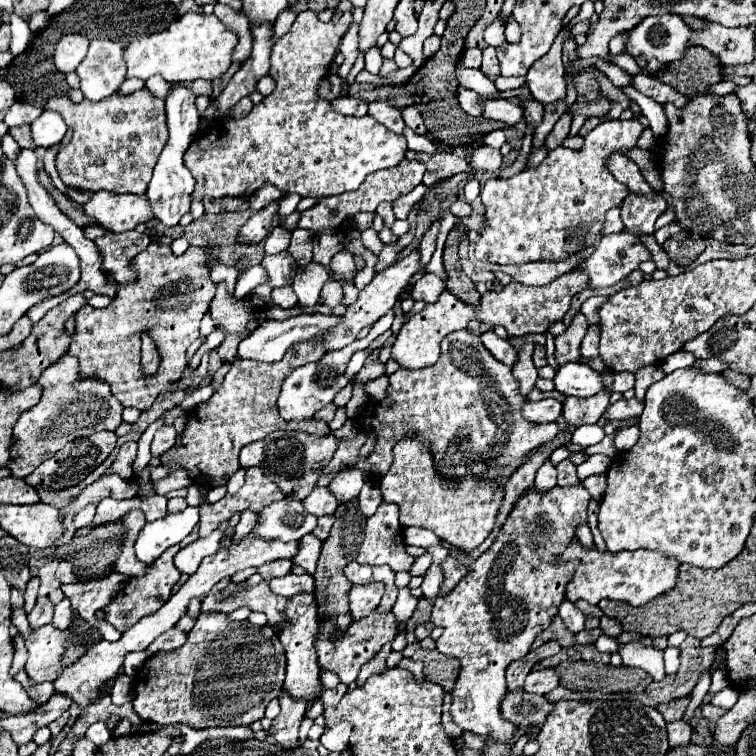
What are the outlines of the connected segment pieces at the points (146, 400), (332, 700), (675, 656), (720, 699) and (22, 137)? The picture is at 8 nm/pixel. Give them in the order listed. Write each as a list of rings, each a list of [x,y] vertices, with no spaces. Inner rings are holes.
[[[150,242],[146,250],[142,250],[134,260],[132,268],[138,270],[138,280],[134,284],[120,284],[118,296],[110,302],[110,306],[98,310],[84,306],[76,314],[76,336],[70,344],[68,354],[80,360],[82,376],[94,376],[110,384],[112,394],[124,404],[138,410],[150,410],[156,396],[172,382],[176,382],[186,368],[186,350],[200,336],[200,320],[208,310],[208,302],[212,302],[216,294],[216,284],[210,280],[210,270],[204,266],[208,252],[204,248],[190,246],[182,256],[174,256],[170,246],[160,242]],[[142,328],[148,328],[148,334],[154,338],[156,348],[162,356],[160,368],[156,376],[144,376],[140,364],[140,334]]]
[[[342,682],[336,686],[336,688],[332,688],[332,690],[326,690],[324,694],[322,694],[322,702],[324,702],[324,706],[336,706],[338,702],[340,702],[340,698],[346,694],[346,690],[348,690],[348,686],[344,686]]]
[[[666,648],[663,657],[666,674],[675,674],[680,665],[680,648]]]
[[[728,686],[726,690],[720,690],[718,694],[714,694],[712,704],[714,704],[714,706],[722,706],[722,708],[730,710],[730,708],[736,704],[736,700],[738,700],[738,690],[736,690],[736,688],[732,688],[732,686]]]
[[[28,124],[10,128],[10,136],[12,136],[22,148],[32,148],[32,150],[34,150],[34,144],[32,144],[32,138],[30,138],[30,126],[28,126]]]

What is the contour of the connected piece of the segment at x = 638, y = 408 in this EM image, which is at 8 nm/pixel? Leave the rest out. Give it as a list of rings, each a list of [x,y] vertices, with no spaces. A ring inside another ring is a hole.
[[[632,398],[632,400],[618,400],[606,408],[608,420],[626,420],[626,418],[640,418],[644,410],[644,400]]]

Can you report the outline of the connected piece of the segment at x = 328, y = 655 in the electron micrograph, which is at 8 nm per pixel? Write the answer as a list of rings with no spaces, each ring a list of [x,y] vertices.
[[[374,610],[370,616],[358,620],[358,622],[352,622],[350,628],[346,630],[346,634],[342,638],[336,638],[336,640],[330,640],[330,634],[334,630],[334,622],[326,620],[326,622],[320,622],[320,632],[318,632],[318,638],[316,638],[316,652],[318,652],[318,664],[322,670],[330,670],[330,672],[336,672],[340,676],[340,680],[344,684],[352,684],[362,668],[364,662],[368,662],[370,658],[376,656],[376,652],[388,642],[388,640],[394,640],[396,634],[398,634],[398,626],[396,626],[396,620],[394,620],[394,614],[392,612],[378,612]]]

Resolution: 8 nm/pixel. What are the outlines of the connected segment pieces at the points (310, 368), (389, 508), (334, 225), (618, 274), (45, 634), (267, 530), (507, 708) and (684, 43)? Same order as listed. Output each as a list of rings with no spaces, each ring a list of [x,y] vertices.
[[[390,309],[378,322],[376,322],[368,335],[360,340],[355,340],[348,346],[336,352],[330,352],[326,354],[322,360],[318,362],[312,362],[312,364],[306,364],[306,366],[300,366],[296,368],[282,384],[282,392],[280,392],[280,398],[278,398],[278,408],[280,408],[280,414],[284,420],[306,420],[306,418],[312,418],[316,410],[324,408],[326,404],[330,404],[334,400],[334,396],[350,382],[350,378],[344,376],[344,370],[348,366],[348,360],[350,360],[352,354],[356,351],[366,349],[379,335],[389,330],[392,325],[392,316],[394,315],[393,309]]]
[[[382,502],[374,516],[366,520],[360,564],[386,564],[394,572],[410,572],[414,556],[406,552],[404,528],[398,522],[398,506]]]
[[[402,160],[402,162],[404,164],[398,164],[398,166],[388,168],[388,170],[378,170],[376,174],[370,174],[362,182],[362,186],[358,190],[352,190],[348,194],[340,194],[336,198],[322,198],[312,208],[308,208],[306,212],[300,214],[298,228],[306,228],[306,230],[314,230],[314,232],[324,232],[328,228],[332,228],[332,230],[348,230],[350,218],[354,218],[358,212],[374,212],[380,202],[396,200],[396,198],[408,194],[418,184],[422,184],[424,164],[416,162],[416,160]]]
[[[618,232],[604,236],[594,254],[586,258],[580,268],[590,276],[590,288],[614,286],[630,272],[638,270],[644,260],[650,260],[648,248],[638,236],[630,232]]]
[[[18,608],[18,610],[14,610],[12,612],[12,624],[18,628],[18,632],[24,636],[24,640],[26,640],[26,648],[28,648],[28,662],[26,662],[26,672],[28,672],[28,676],[34,680],[34,682],[46,682],[46,680],[54,680],[58,674],[60,674],[60,670],[64,670],[64,666],[70,666],[72,662],[76,662],[90,646],[94,646],[94,642],[96,640],[100,640],[100,634],[96,634],[96,636],[92,636],[92,630],[88,632],[88,642],[84,640],[84,642],[76,642],[74,644],[74,630],[72,628],[68,628],[66,632],[64,630],[58,630],[58,628],[54,628],[54,626],[44,626],[44,628],[40,628],[40,630],[28,630],[30,626],[28,626],[28,620],[26,620],[26,612],[22,610],[22,608]]]
[[[284,498],[266,506],[260,512],[260,524],[252,530],[260,538],[266,540],[300,540],[302,536],[310,534],[316,528],[316,516],[308,514],[300,500]]]
[[[508,692],[502,700],[502,716],[516,726],[542,726],[544,718],[554,710],[554,704],[546,696],[528,692]]]
[[[676,14],[648,16],[628,32],[626,54],[642,56],[646,62],[652,58],[660,64],[676,62],[690,46],[692,28]]]

